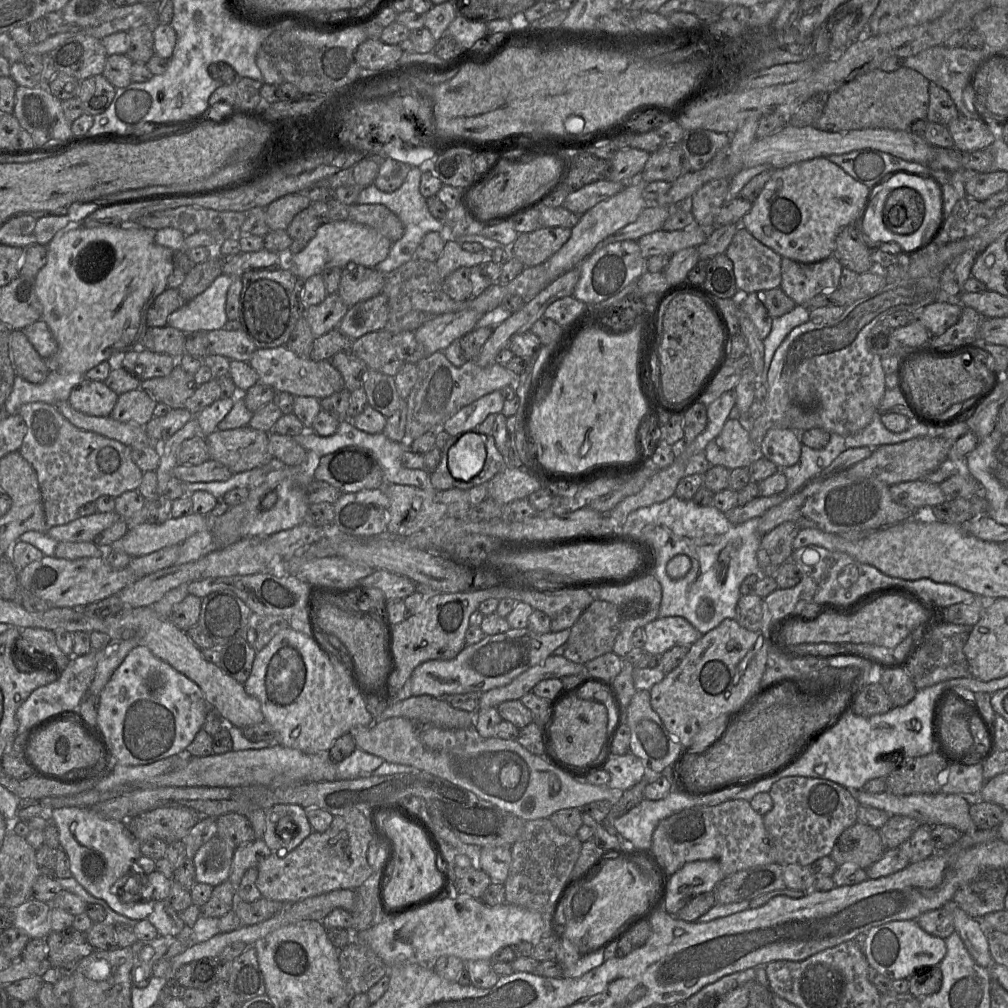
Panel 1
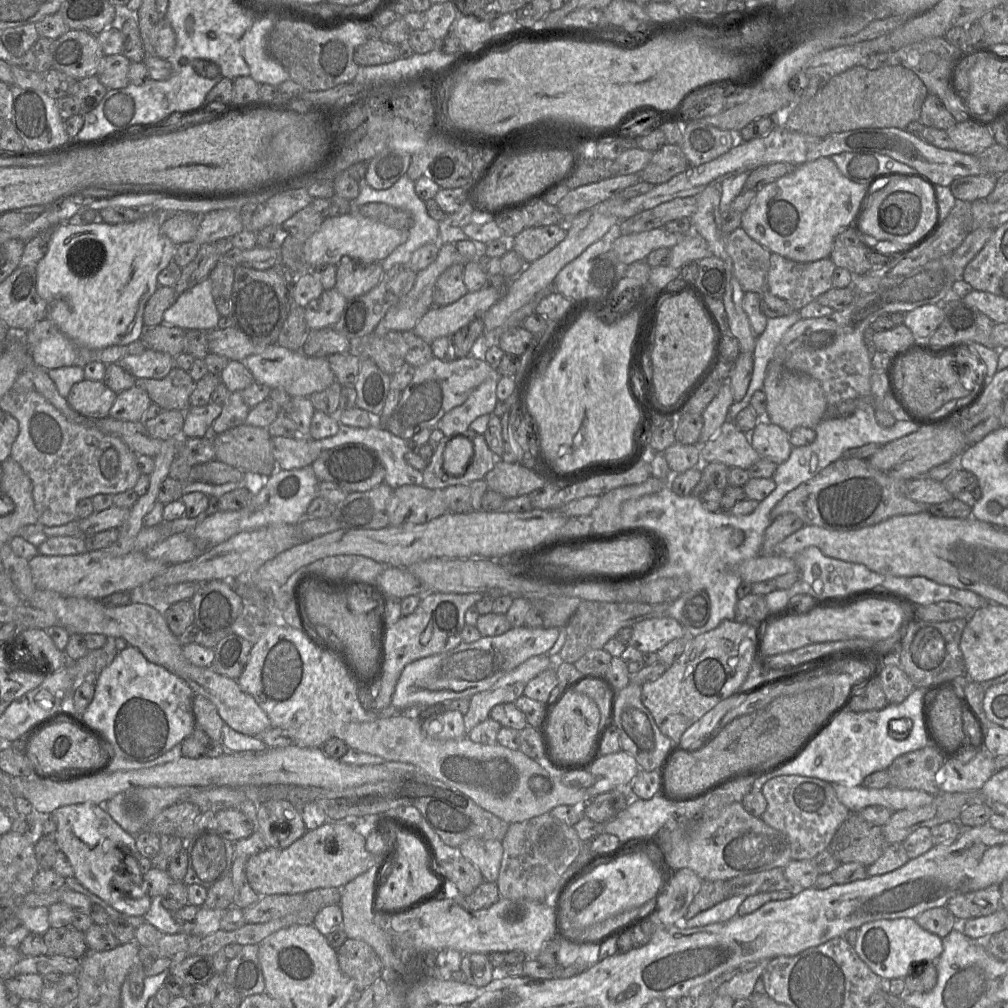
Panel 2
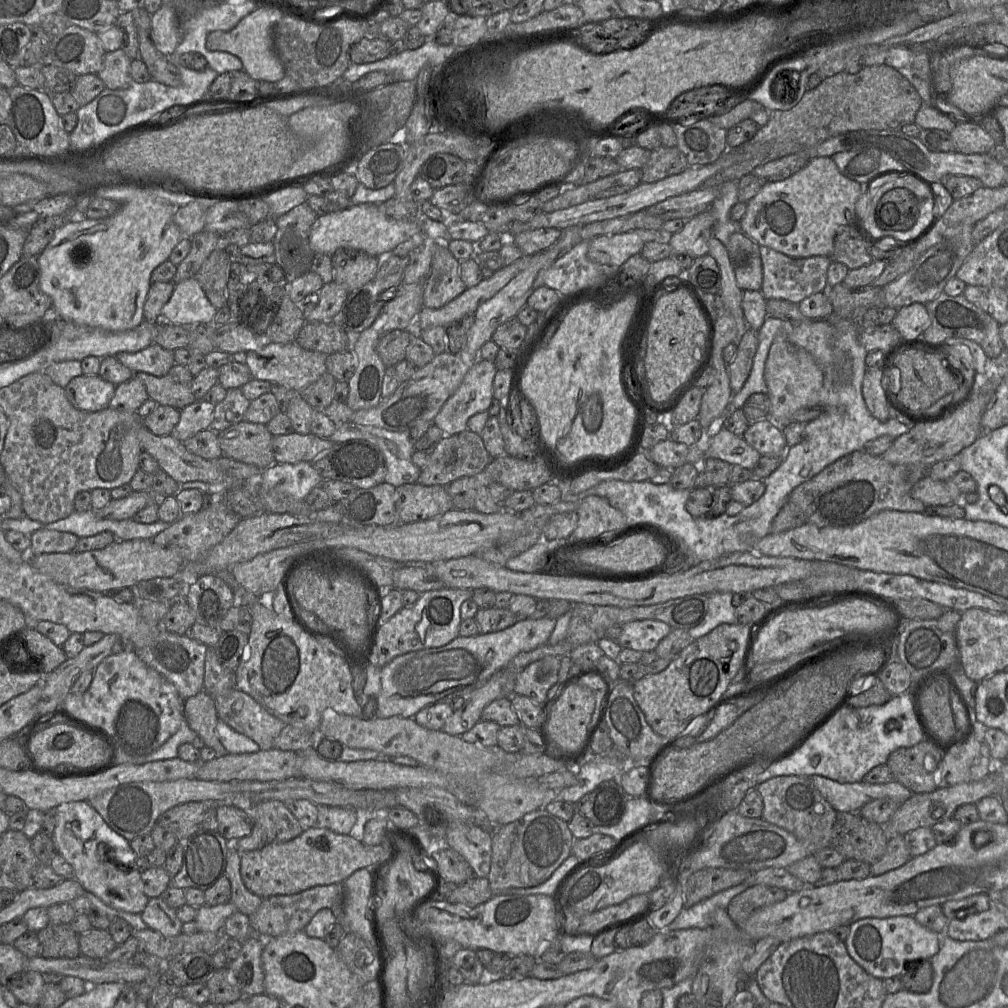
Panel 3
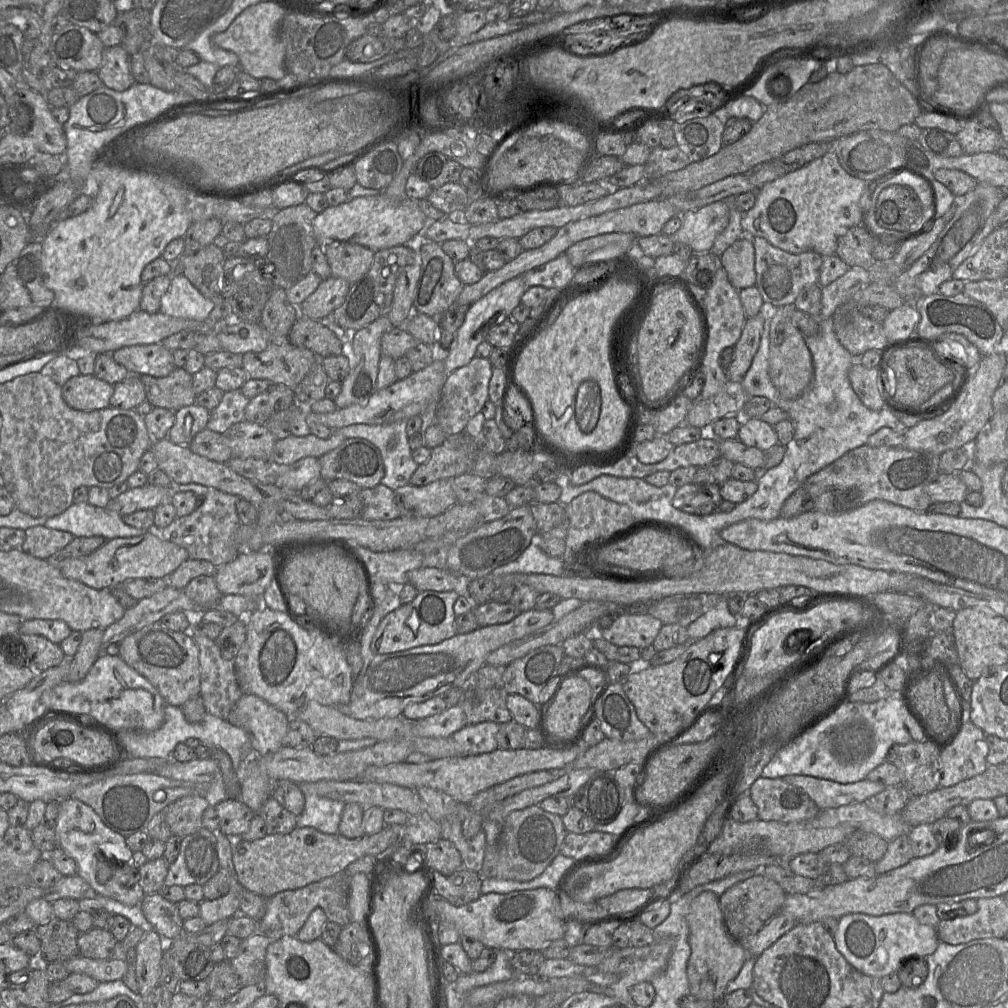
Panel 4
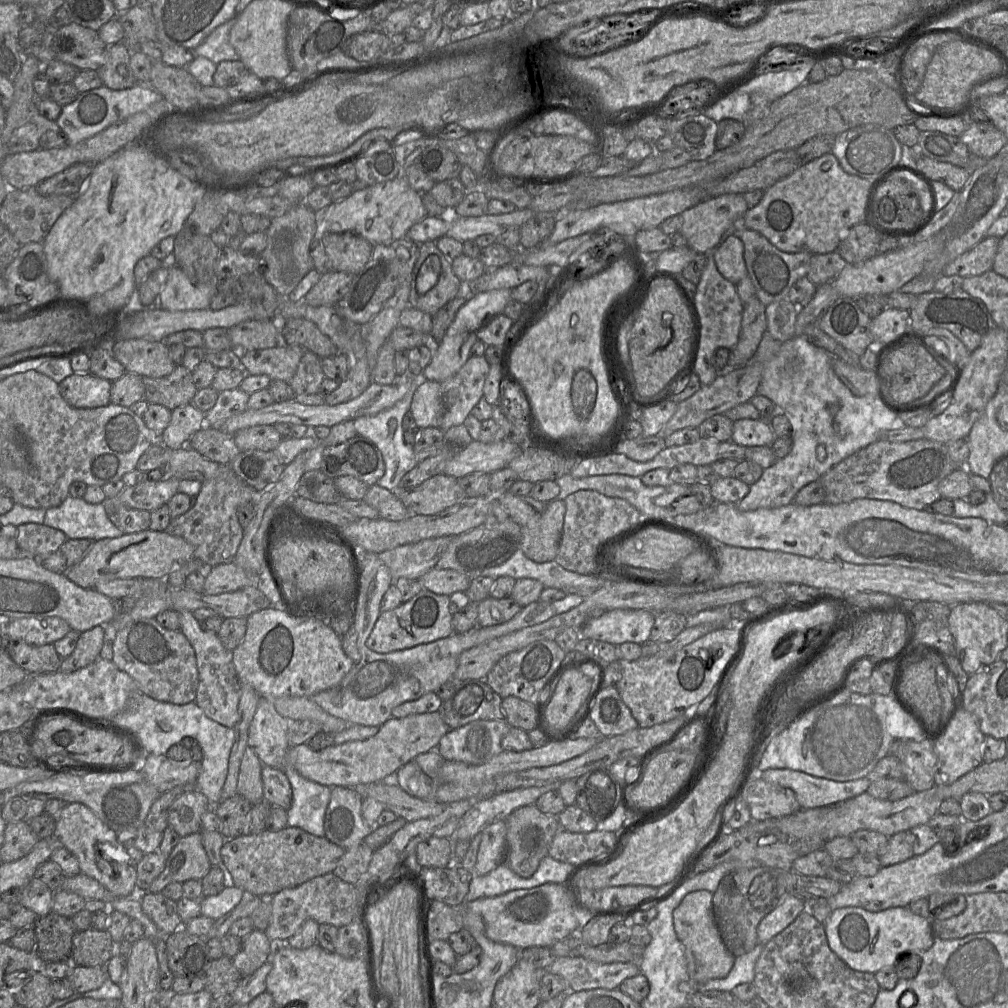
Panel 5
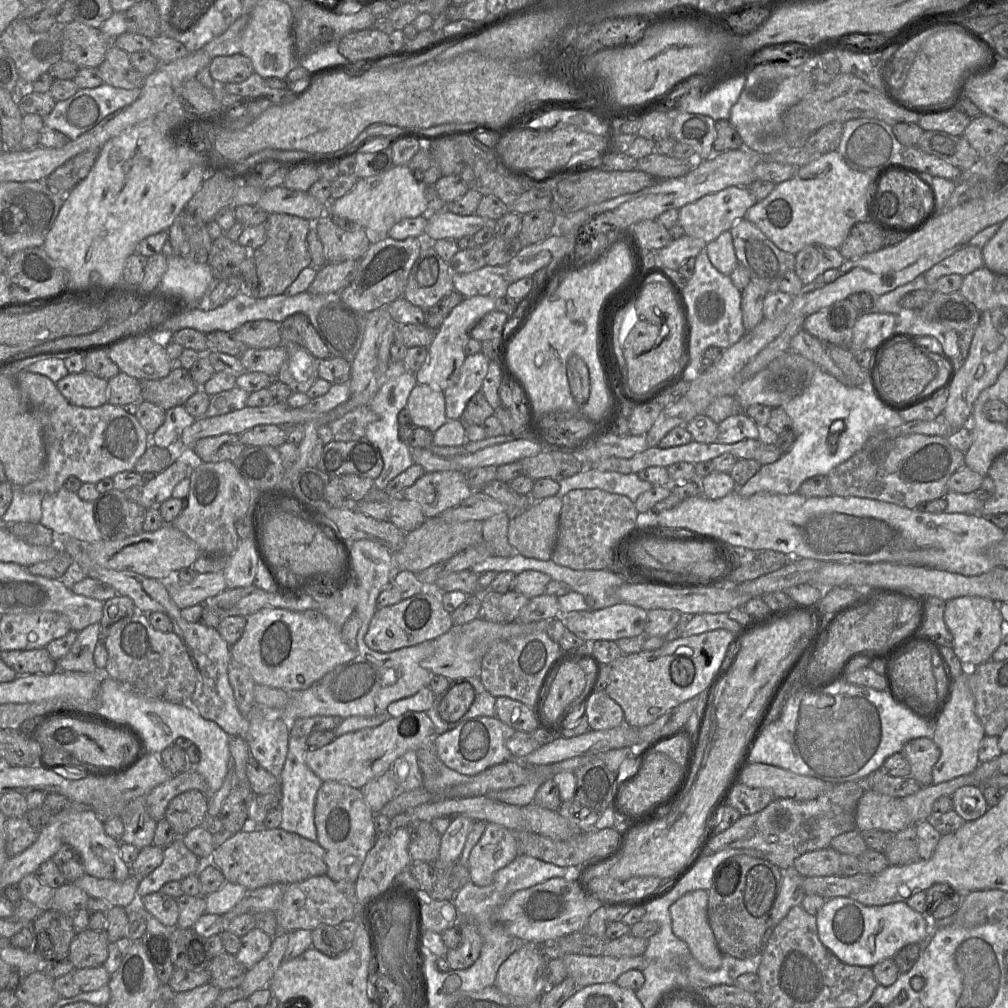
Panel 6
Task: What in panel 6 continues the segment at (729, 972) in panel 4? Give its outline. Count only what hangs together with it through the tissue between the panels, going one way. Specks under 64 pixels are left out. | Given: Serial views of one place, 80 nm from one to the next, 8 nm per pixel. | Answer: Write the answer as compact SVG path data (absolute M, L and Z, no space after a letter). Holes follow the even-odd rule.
M695 890L686 893L670 907L673 933L689 947L692 956L706 969L717 970L722 964L720 952L708 920L708 891Z

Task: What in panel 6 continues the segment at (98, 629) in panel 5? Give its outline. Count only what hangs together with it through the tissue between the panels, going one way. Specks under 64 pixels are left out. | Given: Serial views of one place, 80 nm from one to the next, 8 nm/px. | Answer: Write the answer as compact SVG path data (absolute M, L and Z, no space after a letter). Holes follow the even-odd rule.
M94 623L78 632L77 638L69 652L58 661L58 669L63 671L94 672L97 668L93 653L101 640L99 623Z

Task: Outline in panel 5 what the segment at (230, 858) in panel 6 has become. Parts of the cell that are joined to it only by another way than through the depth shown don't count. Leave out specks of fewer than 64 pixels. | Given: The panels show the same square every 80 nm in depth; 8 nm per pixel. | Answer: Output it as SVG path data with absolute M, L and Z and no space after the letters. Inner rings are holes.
M286 827L275 832L265 829L258 834L226 838L221 858L229 883L258 897L270 898L283 889L332 873L344 852L325 837L314 836L297 827Z

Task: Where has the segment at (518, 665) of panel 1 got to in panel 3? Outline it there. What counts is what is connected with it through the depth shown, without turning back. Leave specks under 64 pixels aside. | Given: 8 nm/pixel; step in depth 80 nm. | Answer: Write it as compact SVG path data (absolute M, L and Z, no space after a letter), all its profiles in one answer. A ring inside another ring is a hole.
M549 617L527 618L498 632L480 633L470 637L458 636L442 647L397 656L380 668L380 692L374 717L411 718L424 707L450 694L469 694L505 668L519 653L546 644L555 623L556 620Z

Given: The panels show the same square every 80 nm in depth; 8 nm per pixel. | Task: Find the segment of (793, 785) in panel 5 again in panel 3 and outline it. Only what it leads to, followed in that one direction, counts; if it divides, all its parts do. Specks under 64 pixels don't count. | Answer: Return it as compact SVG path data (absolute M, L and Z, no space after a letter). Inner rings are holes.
M811 775L811 776L799 776L799 777L808 777L822 795L822 797L838 812L838 813L857 813L859 810L868 802L879 799L879 798L889 798L896 801L899 804L905 802L913 793L893 780L889 783L882 784L870 784L864 781L855 782L855 783L839 783L829 778Z

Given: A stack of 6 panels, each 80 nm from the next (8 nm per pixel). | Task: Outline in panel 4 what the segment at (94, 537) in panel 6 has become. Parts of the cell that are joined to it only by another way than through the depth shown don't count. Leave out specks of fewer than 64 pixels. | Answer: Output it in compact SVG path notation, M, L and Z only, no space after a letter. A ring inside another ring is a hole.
M87 502L73 503L61 514L47 518L44 526L66 531L74 537L101 536L106 540L140 536L147 532L127 525L118 512Z

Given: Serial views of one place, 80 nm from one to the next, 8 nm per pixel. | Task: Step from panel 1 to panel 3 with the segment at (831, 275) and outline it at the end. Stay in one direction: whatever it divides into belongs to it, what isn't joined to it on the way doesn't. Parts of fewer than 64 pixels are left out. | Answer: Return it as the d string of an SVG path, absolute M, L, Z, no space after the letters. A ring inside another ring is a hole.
M760 246L760 255L763 267L761 292L766 300L781 299L799 304L803 299L827 290L827 271L832 262L831 257L794 258L767 246Z

